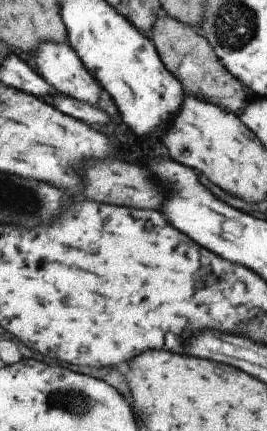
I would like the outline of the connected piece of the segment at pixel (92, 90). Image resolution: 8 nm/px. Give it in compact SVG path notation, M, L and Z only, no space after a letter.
M41 44L35 52L37 72L56 90L78 101L97 106L104 95L97 79L67 44Z

